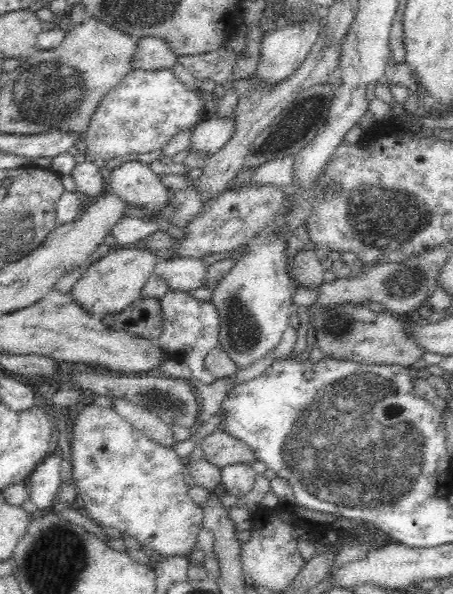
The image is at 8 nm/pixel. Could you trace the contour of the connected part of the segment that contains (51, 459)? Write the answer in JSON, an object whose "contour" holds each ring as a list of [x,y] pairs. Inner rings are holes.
{"contour":[[[56,452],[48,454],[27,477],[30,479],[27,501],[36,513],[48,512],[54,504],[54,495],[61,484],[61,462]]]}

